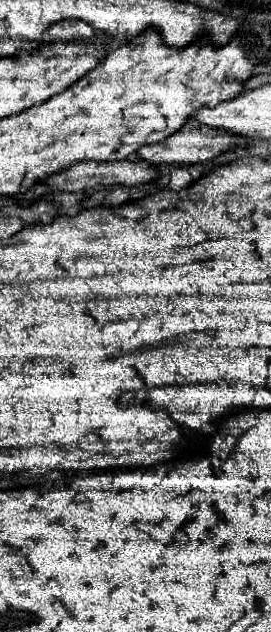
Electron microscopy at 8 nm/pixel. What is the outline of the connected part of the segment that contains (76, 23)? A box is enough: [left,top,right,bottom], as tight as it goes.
[44,19,94,41]

